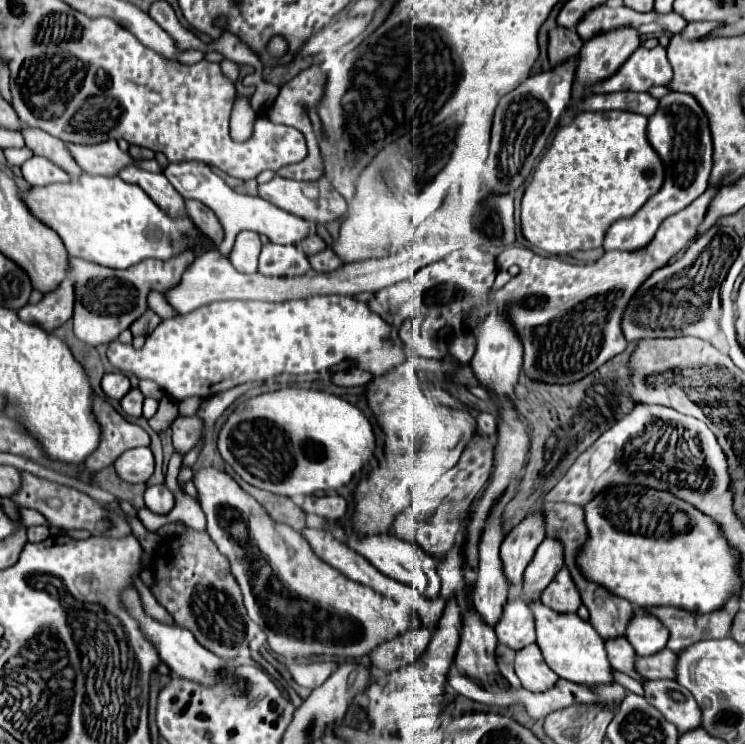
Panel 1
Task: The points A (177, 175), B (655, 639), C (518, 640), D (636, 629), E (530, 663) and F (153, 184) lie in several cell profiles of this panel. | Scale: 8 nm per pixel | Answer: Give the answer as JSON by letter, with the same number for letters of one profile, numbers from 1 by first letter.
{"A":1,"B":2,"C":3,"D":2,"E":4,"F":5}

